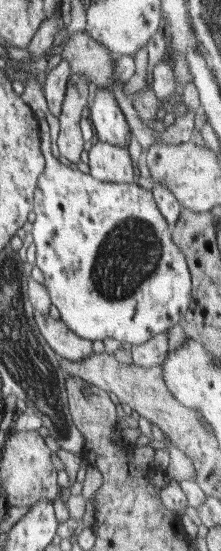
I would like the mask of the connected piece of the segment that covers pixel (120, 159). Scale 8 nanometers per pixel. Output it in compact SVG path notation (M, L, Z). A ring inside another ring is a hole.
M95 141L88 151L89 173L103 183L131 183L135 179L127 146Z

